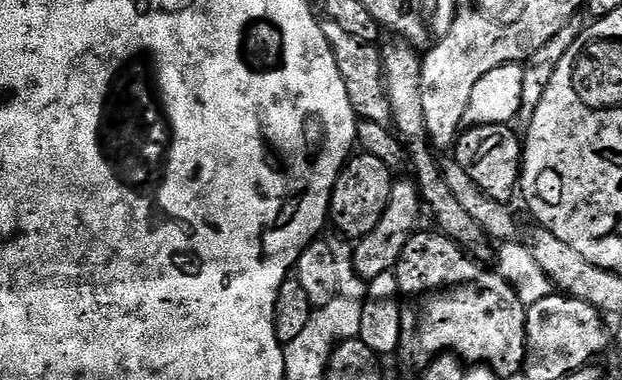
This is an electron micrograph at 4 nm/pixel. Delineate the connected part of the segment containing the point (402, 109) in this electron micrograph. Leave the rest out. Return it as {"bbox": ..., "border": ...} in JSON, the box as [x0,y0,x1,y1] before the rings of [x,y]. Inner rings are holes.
{"bbox":[380,41,495,261],"border":[[[393,41],[386,47],[380,48],[381,69],[385,77],[385,95],[389,99],[389,108],[393,114],[391,123],[407,152],[408,162],[412,165],[412,178],[417,188],[421,190],[421,197],[427,211],[433,214],[436,230],[447,238],[453,239],[469,256],[478,261],[489,261],[494,258],[495,247],[489,234],[481,228],[479,221],[474,221],[451,193],[451,188],[441,172],[441,163],[436,159],[434,148],[429,141],[429,134],[423,121],[423,97],[421,96],[421,60],[418,48],[412,43]]]}

